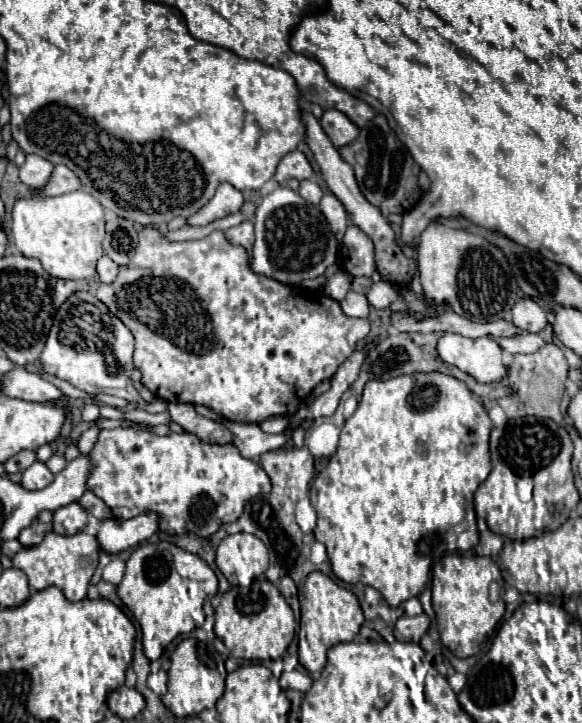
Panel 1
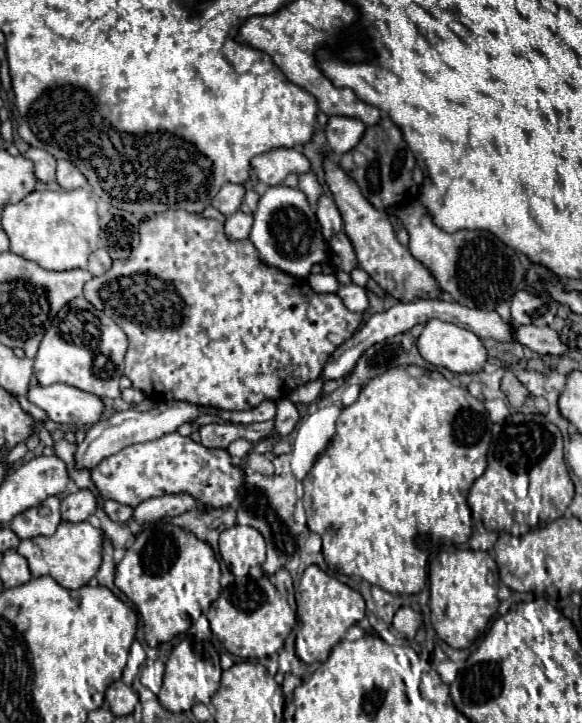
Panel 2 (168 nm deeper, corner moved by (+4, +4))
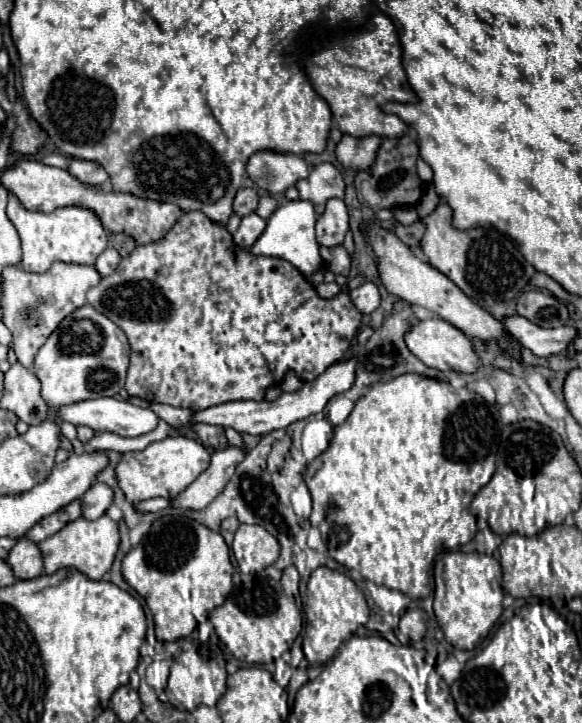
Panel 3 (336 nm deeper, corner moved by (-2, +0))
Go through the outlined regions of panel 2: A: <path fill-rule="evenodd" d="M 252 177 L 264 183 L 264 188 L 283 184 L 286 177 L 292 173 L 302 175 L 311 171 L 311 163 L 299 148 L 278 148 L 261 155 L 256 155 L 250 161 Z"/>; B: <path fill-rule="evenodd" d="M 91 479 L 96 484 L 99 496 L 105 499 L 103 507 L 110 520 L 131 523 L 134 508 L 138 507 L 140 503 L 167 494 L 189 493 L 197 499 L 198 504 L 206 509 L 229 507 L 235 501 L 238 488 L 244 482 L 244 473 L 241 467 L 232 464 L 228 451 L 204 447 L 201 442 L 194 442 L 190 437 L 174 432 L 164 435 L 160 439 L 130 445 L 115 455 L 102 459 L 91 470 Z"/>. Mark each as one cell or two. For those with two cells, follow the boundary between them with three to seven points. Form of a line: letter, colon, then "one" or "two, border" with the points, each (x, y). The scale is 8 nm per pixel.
A: one
B: two, border (105, 500), (112, 499), (128, 504), (133, 508)

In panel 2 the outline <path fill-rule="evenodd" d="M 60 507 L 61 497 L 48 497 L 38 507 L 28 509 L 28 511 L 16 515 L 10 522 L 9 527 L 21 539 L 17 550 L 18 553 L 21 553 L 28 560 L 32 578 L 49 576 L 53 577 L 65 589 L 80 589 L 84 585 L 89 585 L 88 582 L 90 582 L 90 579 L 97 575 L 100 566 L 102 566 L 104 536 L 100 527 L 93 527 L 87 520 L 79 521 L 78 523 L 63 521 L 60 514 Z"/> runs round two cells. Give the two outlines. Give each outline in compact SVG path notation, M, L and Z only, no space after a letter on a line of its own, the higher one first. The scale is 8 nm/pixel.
M52 496L41 505L19 513L10 522L9 527L19 539L32 539L38 536L50 536L63 522L60 514L61 497Z
M87 520L78 523L63 521L50 536L21 540L17 550L28 560L32 578L53 577L59 585L72 590L89 585L90 579L97 575L102 566L104 536L100 527L93 527L88 522Z

